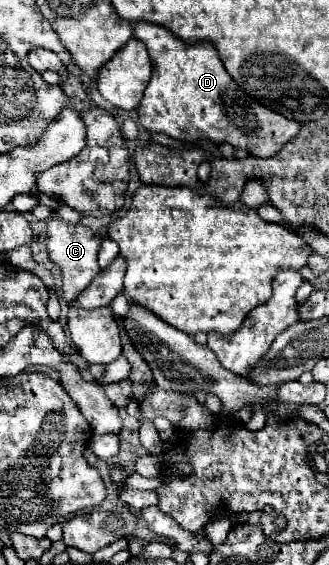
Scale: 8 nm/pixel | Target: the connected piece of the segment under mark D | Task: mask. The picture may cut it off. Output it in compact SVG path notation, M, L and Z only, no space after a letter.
M136 21L134 23L134 37L144 41L150 61L152 61L152 77L148 81L148 87L144 91L144 97L138 105L138 117L140 123L154 133L166 133L172 139L178 141L198 141L198 139L210 139L214 143L230 143L236 149L248 151L254 157L274 157L282 145L286 145L300 129L298 121L290 121L284 115L278 115L276 111L266 109L262 103L252 99L234 83L234 79L224 69L214 45L210 41L196 41L186 43L170 29L148 23L148 21Z

